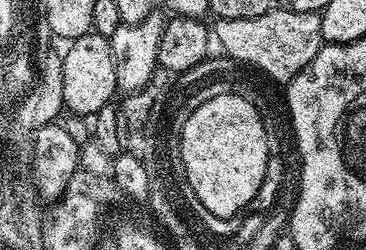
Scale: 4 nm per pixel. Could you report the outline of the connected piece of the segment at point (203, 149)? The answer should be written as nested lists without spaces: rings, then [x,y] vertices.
[[[224,95],[206,102],[197,102],[190,113],[186,129],[180,133],[181,161],[191,189],[198,195],[199,201],[213,214],[217,221],[225,221],[231,215],[247,208],[262,185],[270,150],[268,150],[268,131],[264,116],[258,113],[256,106],[242,95]]]

